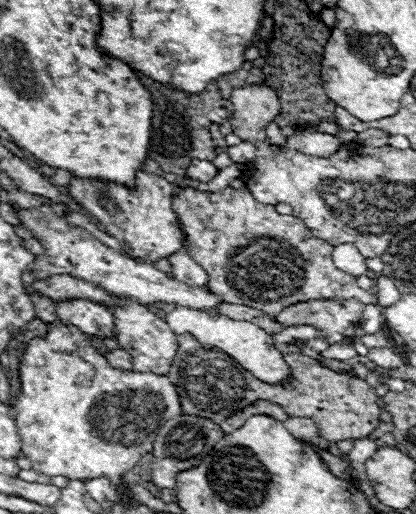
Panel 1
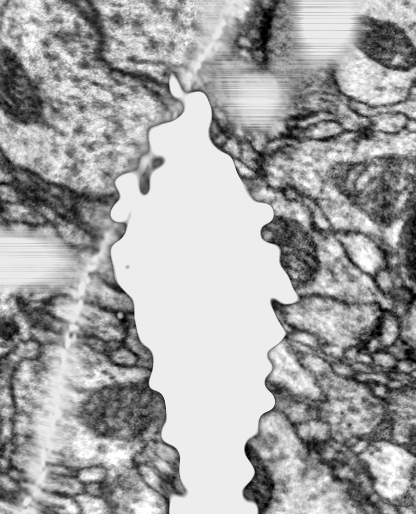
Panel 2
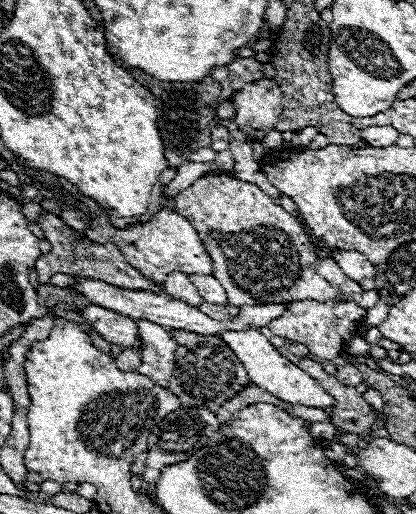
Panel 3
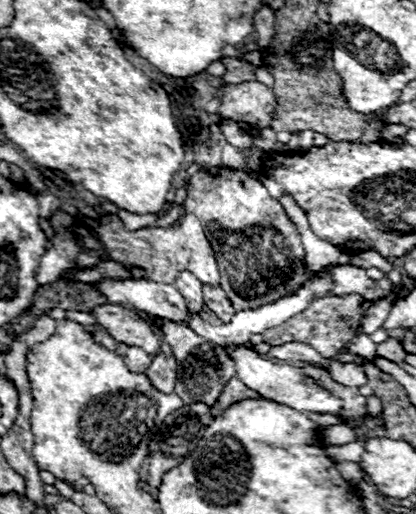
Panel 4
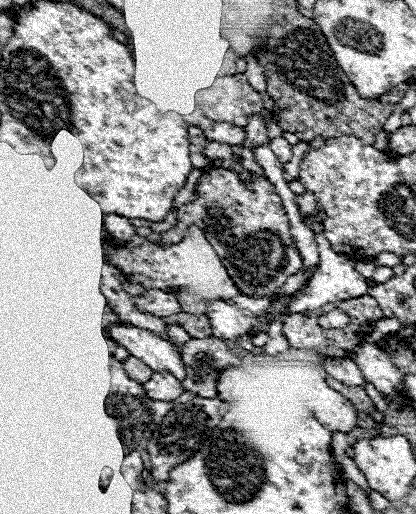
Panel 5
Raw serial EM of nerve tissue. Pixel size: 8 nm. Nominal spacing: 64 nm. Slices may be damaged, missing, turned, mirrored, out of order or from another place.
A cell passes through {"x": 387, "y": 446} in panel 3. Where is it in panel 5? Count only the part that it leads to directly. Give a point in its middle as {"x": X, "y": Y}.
{"x": 389, "y": 465}

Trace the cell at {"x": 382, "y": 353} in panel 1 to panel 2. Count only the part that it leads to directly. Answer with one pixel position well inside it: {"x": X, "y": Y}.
{"x": 407, "y": 367}

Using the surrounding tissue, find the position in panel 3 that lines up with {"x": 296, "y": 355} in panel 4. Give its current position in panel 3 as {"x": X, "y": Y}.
{"x": 303, "y": 353}

